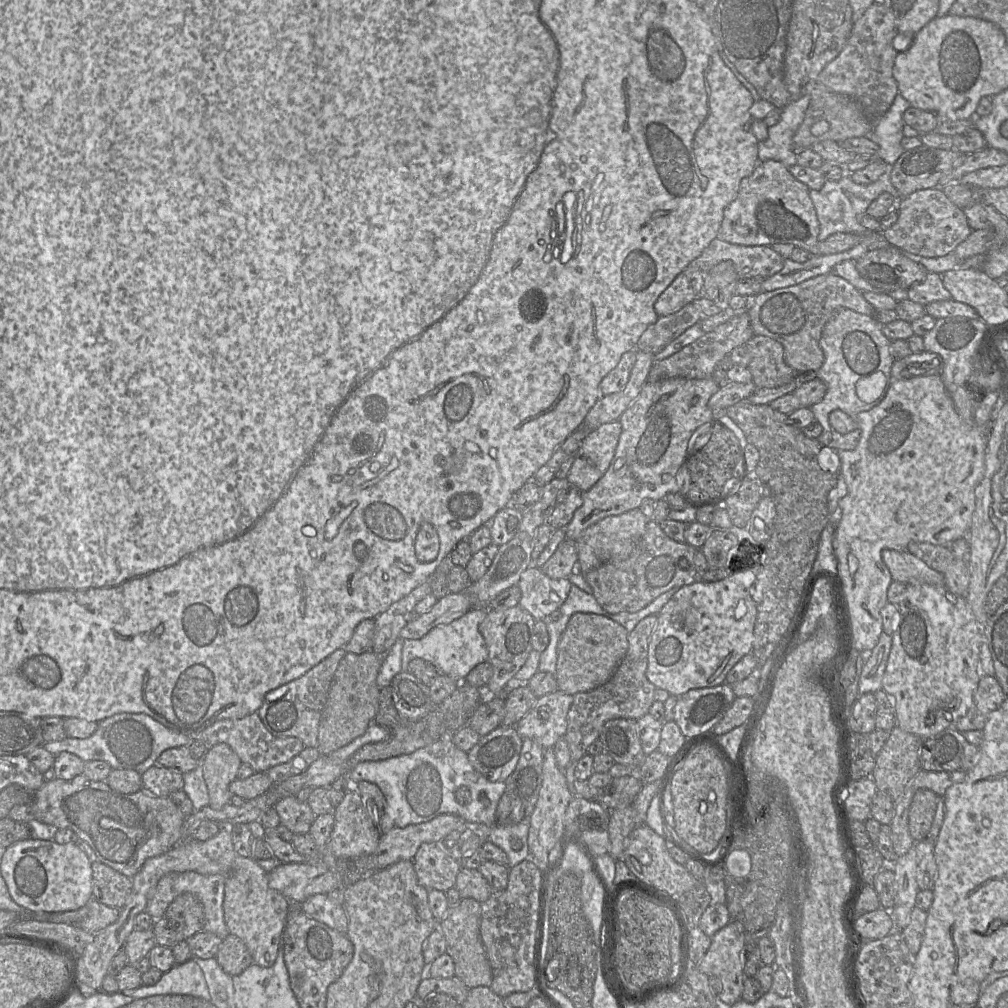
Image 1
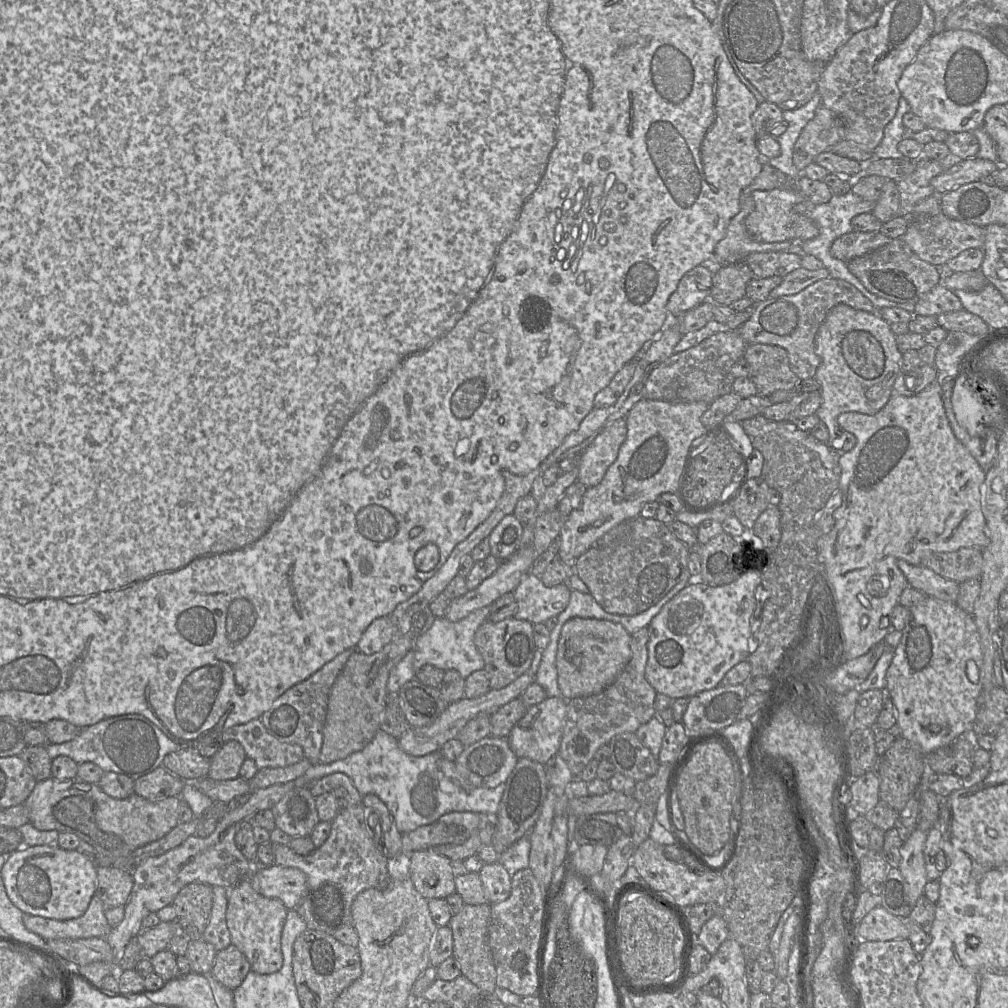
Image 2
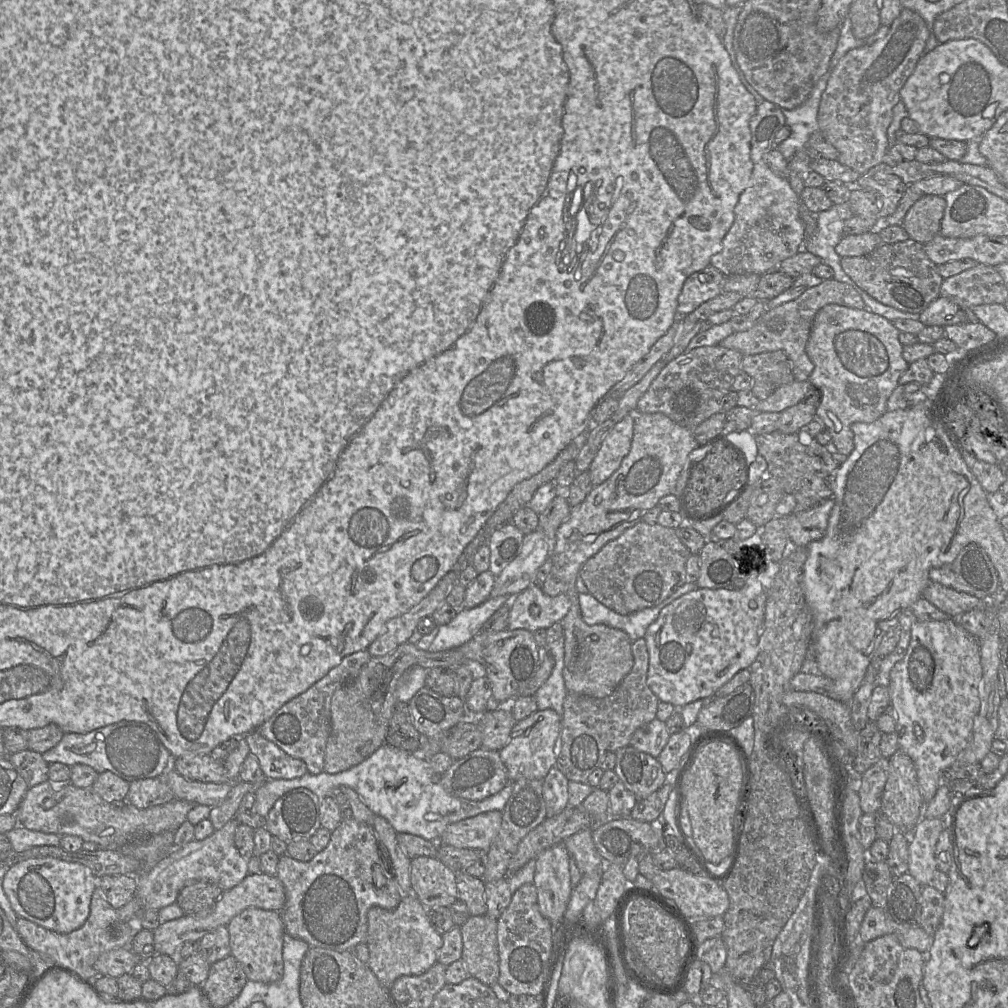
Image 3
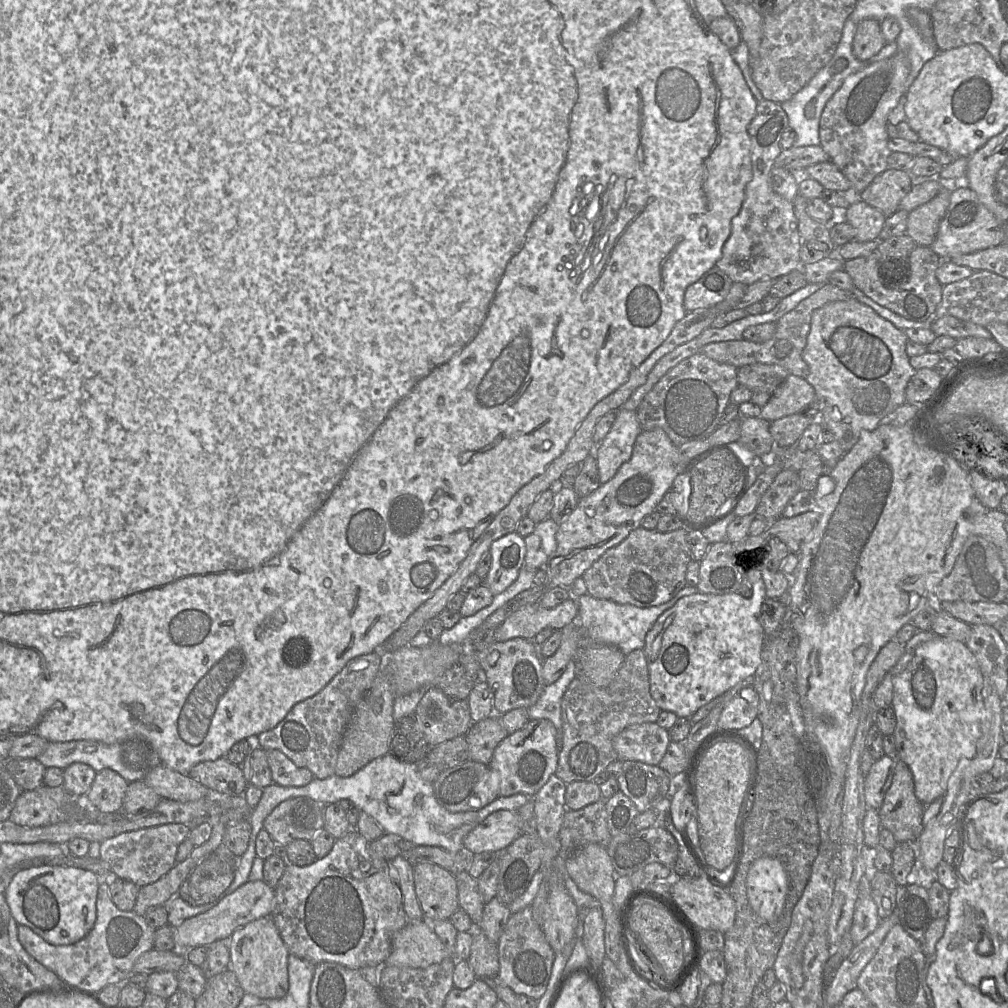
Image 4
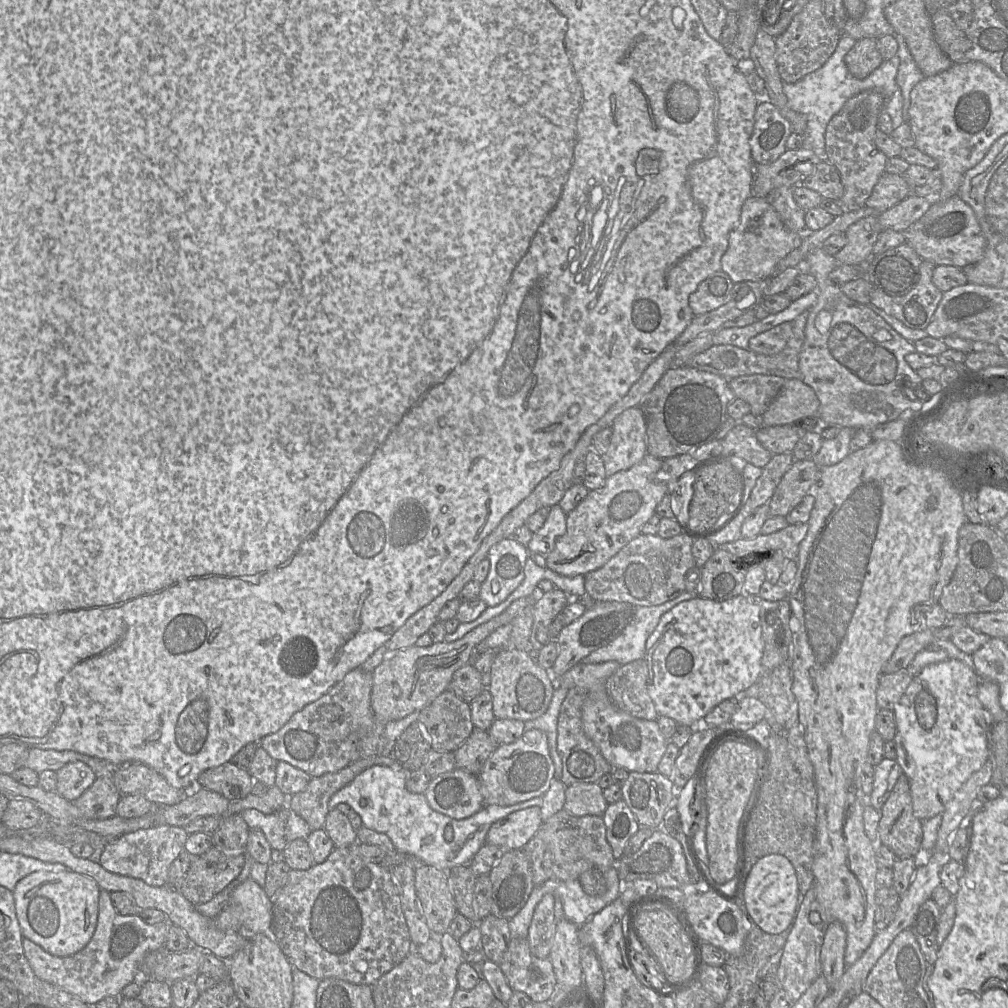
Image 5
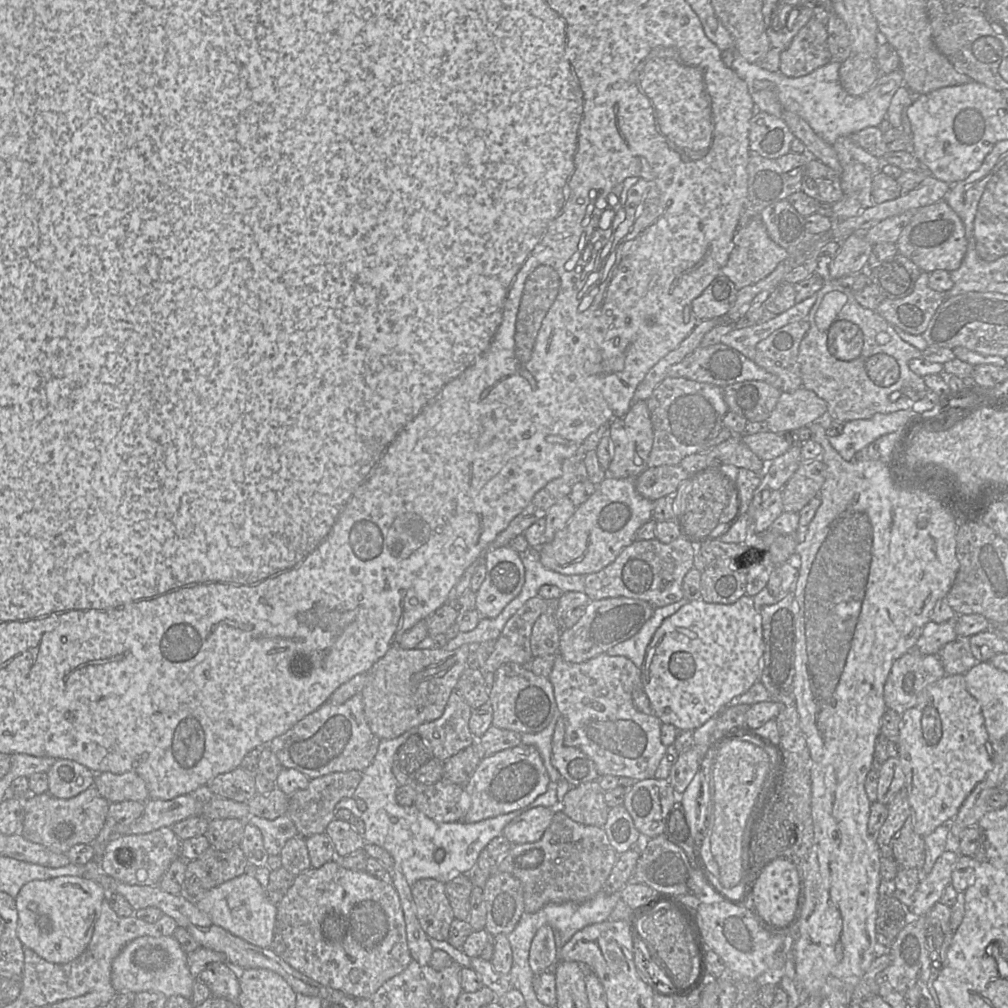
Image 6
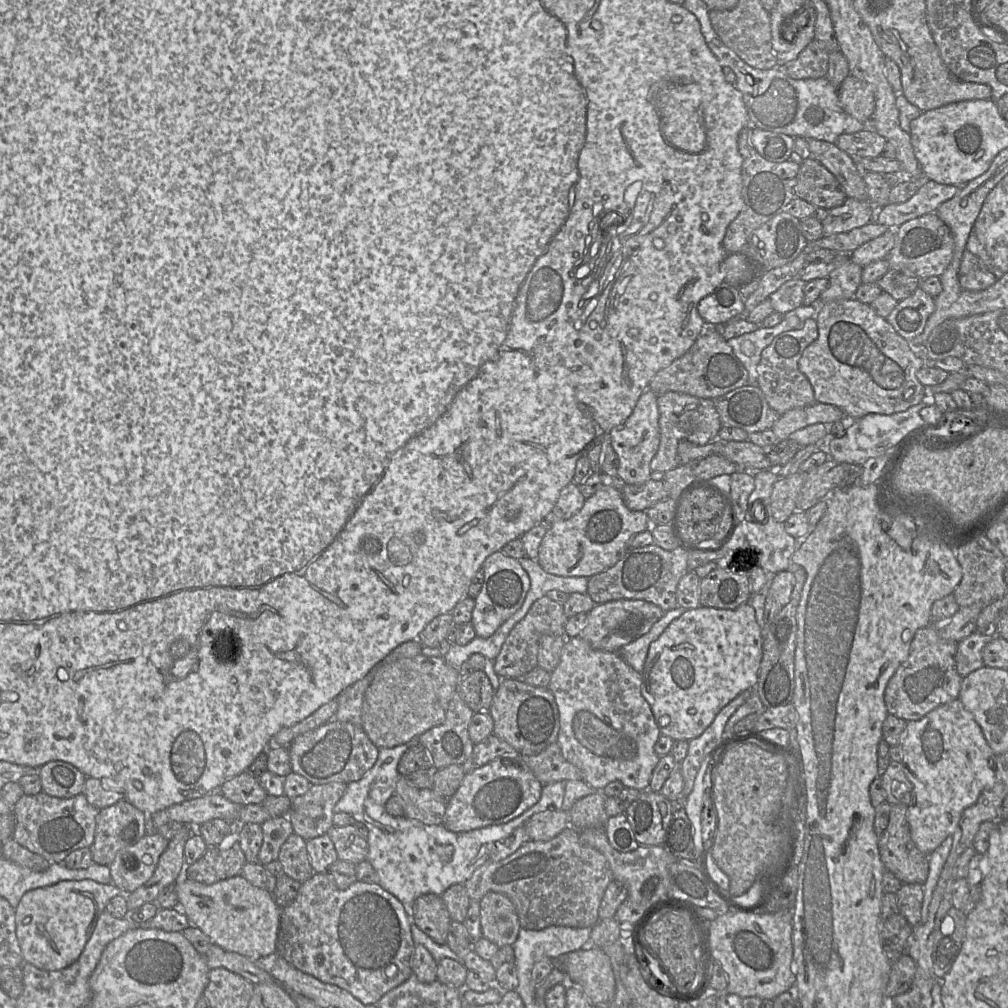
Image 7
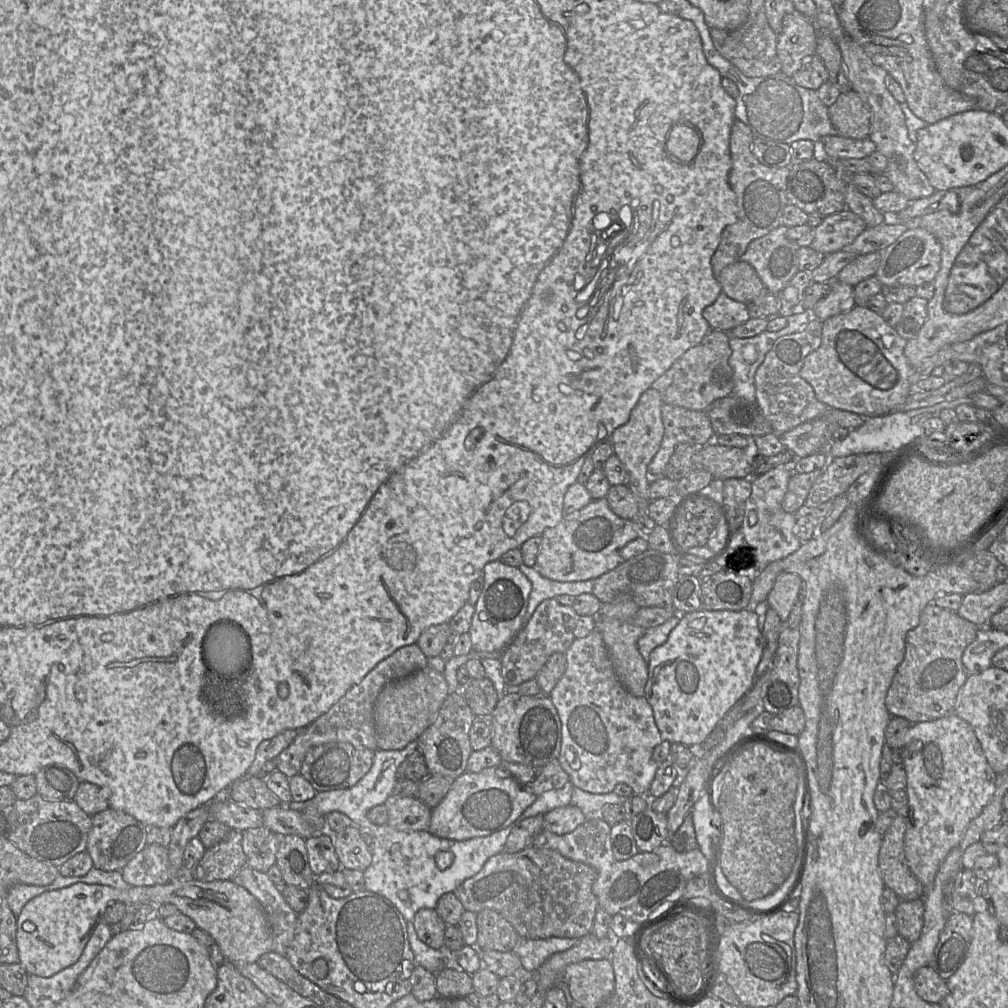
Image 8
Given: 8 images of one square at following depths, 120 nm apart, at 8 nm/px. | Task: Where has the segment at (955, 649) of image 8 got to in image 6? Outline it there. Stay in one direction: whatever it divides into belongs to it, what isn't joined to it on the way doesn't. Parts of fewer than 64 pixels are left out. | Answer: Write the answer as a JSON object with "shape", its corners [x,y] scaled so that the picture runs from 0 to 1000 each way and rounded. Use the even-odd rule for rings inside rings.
{"shape":[[[901,646],[886,658],[878,678],[880,702],[895,709],[910,698],[912,689],[920,681],[937,671],[938,667],[931,649]]]}

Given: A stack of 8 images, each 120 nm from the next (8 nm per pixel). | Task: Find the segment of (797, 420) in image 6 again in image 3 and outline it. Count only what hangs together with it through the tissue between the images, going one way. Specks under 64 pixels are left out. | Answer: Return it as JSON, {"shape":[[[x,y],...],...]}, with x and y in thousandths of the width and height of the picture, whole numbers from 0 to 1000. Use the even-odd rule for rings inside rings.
{"shape":[[[788,377],[770,386],[750,403],[752,409],[772,409],[794,400],[804,384],[801,378]]]}

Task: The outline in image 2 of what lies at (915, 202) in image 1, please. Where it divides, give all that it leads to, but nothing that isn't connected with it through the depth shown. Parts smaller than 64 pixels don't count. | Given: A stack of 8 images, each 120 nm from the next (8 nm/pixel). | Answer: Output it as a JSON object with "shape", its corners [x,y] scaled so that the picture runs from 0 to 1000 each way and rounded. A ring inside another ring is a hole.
{"shape":[[[930,213],[904,215],[894,236],[914,258],[932,265],[963,246],[975,246],[977,241],[976,225],[960,222],[938,214]]]}

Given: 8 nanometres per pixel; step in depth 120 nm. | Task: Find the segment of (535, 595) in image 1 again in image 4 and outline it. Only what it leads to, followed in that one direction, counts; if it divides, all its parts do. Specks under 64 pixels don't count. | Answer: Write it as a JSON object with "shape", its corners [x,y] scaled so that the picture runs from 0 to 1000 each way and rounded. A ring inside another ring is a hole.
{"shape":[[[566,592],[550,603],[540,603],[535,598],[524,599],[508,608],[491,625],[495,637],[509,633],[529,634],[541,623],[558,624],[574,607],[572,592]]]}

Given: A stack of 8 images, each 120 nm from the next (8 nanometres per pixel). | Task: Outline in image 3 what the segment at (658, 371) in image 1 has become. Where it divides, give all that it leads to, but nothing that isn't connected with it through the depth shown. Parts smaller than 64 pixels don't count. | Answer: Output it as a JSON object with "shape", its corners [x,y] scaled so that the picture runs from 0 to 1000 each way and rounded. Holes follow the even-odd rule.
{"shape":[[[714,341],[681,347],[667,356],[648,377],[632,400],[634,410],[658,410],[675,423],[688,427],[697,418],[715,409],[720,391],[735,369],[737,352]]]}

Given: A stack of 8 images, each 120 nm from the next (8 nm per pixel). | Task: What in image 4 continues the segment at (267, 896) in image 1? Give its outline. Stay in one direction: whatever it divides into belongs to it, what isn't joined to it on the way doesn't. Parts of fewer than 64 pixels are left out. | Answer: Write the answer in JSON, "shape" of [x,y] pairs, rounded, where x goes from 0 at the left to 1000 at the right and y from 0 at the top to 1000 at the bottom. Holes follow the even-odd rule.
{"shape":[[[269,909],[252,913],[235,922],[226,932],[228,960],[234,966],[243,985],[262,991],[278,991],[287,982],[287,942],[281,935]]]}

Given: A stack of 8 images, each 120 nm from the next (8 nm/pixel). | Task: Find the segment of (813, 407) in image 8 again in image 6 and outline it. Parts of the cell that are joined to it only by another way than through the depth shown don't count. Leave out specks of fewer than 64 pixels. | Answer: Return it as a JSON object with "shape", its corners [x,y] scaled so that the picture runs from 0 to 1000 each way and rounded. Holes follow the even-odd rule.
{"shape":[[[801,316],[784,320],[750,342],[748,359],[763,370],[763,381],[775,389],[797,384],[792,351],[803,325]]]}

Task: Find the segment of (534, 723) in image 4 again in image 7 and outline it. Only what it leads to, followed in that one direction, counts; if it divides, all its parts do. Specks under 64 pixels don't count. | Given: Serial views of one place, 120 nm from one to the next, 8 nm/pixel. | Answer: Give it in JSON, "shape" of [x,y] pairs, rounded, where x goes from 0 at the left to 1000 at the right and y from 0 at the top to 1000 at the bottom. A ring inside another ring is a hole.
{"shape":[[[501,747],[479,760],[463,765],[451,788],[443,794],[438,818],[448,825],[463,825],[503,816],[535,795],[538,781],[523,763],[517,748]]]}

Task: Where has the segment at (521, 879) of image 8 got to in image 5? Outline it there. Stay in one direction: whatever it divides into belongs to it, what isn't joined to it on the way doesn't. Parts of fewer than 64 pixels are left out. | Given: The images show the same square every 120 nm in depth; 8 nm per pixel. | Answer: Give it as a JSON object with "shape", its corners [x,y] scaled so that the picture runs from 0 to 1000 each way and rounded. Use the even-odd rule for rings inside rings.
{"shape":[[[560,803],[538,816],[530,830],[518,841],[525,852],[530,879],[545,873],[573,873],[574,869],[587,861],[601,865],[610,857],[606,839],[601,832],[601,821],[595,810],[572,811]]]}

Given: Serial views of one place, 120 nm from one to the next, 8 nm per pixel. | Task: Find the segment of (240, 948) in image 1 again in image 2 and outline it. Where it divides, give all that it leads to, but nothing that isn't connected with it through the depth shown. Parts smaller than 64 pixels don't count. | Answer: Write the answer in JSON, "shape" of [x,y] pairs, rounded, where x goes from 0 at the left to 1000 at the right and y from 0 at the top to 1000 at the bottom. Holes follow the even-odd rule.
{"shape":[[[231,937],[214,945],[210,968],[221,978],[233,982],[249,963],[249,958],[243,947]]]}

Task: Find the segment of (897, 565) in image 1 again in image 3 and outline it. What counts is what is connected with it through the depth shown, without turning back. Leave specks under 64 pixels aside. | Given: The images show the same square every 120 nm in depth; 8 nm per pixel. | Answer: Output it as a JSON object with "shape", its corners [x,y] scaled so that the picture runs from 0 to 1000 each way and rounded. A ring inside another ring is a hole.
{"shape":[[[925,576],[915,591],[943,613],[950,613],[965,604],[978,603],[974,594]]]}

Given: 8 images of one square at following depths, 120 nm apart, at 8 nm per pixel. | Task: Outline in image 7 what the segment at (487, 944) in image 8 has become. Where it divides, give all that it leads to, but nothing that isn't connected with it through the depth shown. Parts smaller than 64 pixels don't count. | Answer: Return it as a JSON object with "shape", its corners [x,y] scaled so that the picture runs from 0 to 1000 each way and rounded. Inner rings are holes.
{"shape":[[[484,885],[476,893],[476,915],[478,930],[494,939],[508,938],[517,922],[509,896],[494,885]]]}

